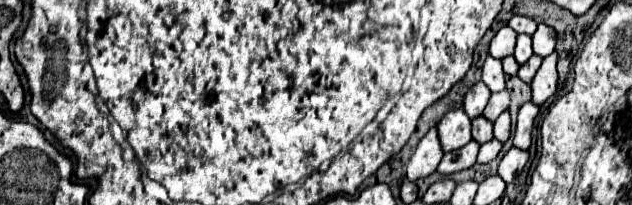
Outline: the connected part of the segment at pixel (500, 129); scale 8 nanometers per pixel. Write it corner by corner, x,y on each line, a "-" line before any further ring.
504,111
496,121
494,121
494,139
500,143
506,143
510,139
510,113

